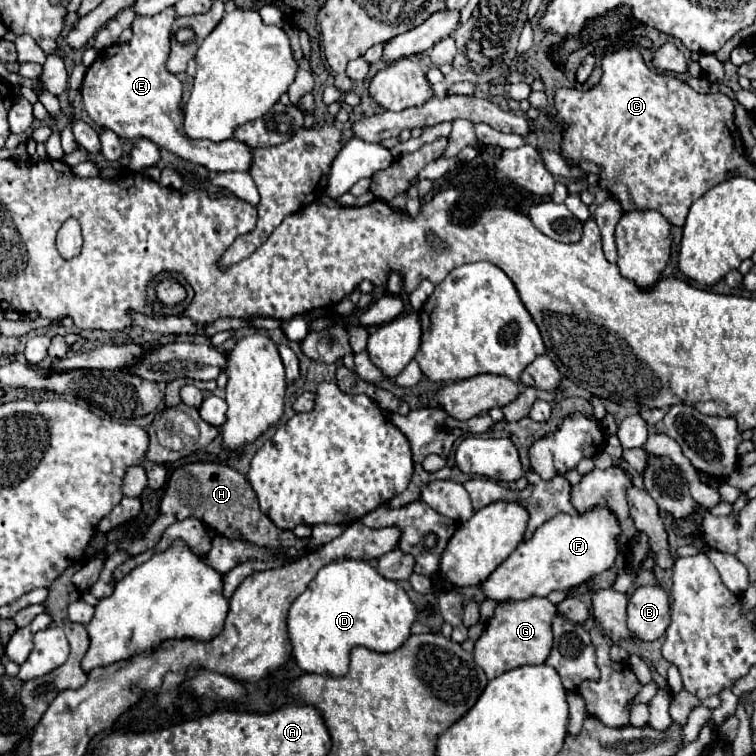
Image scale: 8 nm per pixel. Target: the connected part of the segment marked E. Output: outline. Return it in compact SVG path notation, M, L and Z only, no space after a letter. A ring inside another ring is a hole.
M167 7L163 13L153 17L137 15L131 25L131 41L115 43L103 49L89 67L81 85L83 105L97 125L113 129L123 139L151 139L161 149L167 149L211 171L249 171L251 149L241 141L227 139L215 143L209 139L189 139L183 133L181 81L165 69L165 61L169 57L171 25L175 17L175 7Z

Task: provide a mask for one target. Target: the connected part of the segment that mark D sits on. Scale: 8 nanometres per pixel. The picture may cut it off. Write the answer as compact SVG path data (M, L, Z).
M347 559L325 565L317 577L307 585L307 589L295 599L289 609L289 635L293 645L293 655L297 665L305 673L319 673L331 677L345 677L349 671L349 657L353 647L367 647L377 653L389 653L399 649L411 635L411 625L417 619L415 605L407 597L407 593L397 585L397 581L385 579L371 567L367 561Z

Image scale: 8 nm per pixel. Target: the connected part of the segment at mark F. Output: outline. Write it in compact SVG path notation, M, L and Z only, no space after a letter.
M595 505L589 511L577 513L575 517L569 513L557 513L553 519L549 519L547 523L543 523L531 539L523 541L483 583L483 593L489 599L495 601L519 601L519 599L527 599L527 597L547 597L551 591L555 589L571 589L577 587L581 583L585 583L587 579L601 575L603 571L609 571L611 567L615 567L615 559L617 553L621 549L621 527L617 521L617 515L607 507L607 505Z

